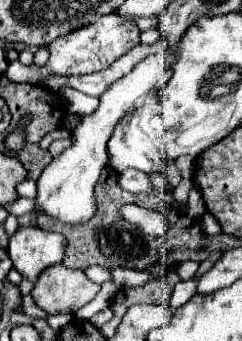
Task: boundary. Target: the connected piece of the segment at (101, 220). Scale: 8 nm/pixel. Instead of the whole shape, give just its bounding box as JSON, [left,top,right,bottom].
[37,168,159,270]

